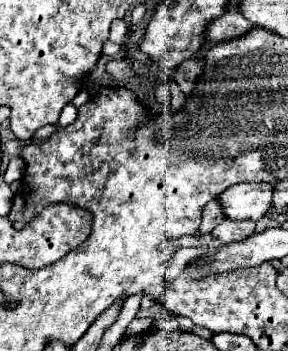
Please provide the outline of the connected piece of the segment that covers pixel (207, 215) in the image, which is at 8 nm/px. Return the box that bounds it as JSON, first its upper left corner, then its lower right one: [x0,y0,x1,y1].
[197,200,225,234]

